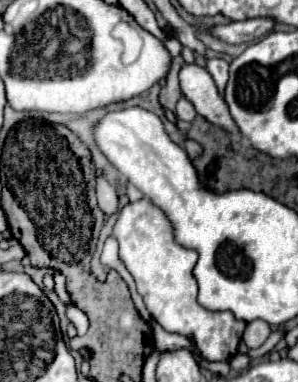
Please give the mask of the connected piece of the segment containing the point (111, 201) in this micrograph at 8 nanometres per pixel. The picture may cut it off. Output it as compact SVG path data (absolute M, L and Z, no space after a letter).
M98 179L96 181L96 195L98 195L98 205L106 215L114 215L120 209L118 203L118 193L116 189L106 181L106 179Z

